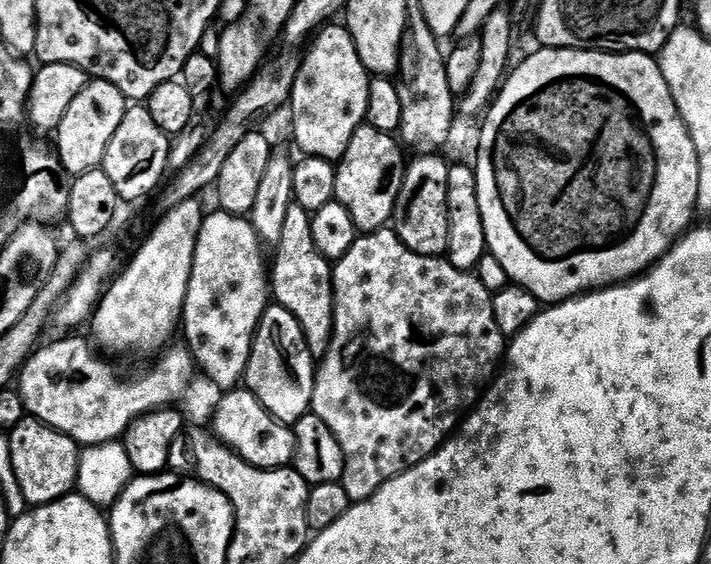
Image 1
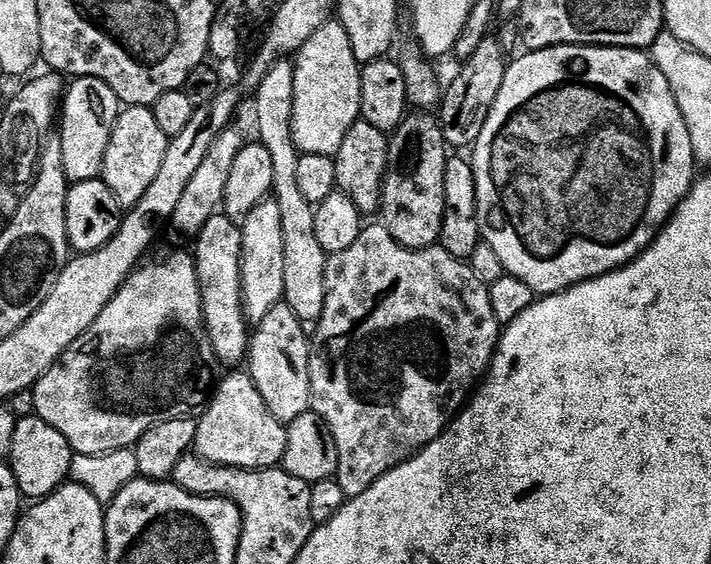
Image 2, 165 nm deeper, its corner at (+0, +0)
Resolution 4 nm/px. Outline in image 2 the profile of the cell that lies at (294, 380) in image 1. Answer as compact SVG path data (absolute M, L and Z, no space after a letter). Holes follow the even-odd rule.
M281 302L266 314L250 336L247 371L256 384L256 389L262 394L270 414L274 414L274 418L278 418L285 426L303 412L309 411L312 406L310 358L313 345L309 333L307 336L304 332L307 332L306 325L300 321L298 314L294 314L288 304Z

